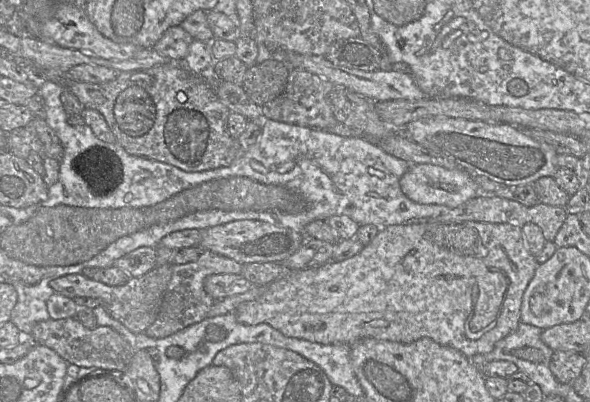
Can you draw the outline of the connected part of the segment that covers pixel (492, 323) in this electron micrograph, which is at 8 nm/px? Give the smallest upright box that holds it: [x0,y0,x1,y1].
[235,221,539,357]

